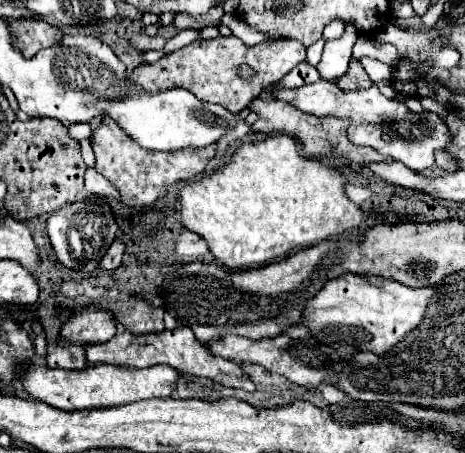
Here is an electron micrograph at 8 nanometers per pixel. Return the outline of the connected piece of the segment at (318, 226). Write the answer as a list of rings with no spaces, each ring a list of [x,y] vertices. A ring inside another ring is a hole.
[[[276,134],[260,142],[244,142],[222,170],[186,184],[180,190],[180,204],[182,224],[202,236],[216,260],[230,270],[250,268],[266,264],[274,258],[284,258],[296,248],[310,248],[322,240],[338,238],[350,230],[358,230],[364,222],[364,212],[346,194],[346,178],[342,172],[302,156],[296,148],[296,142],[286,134]]]

